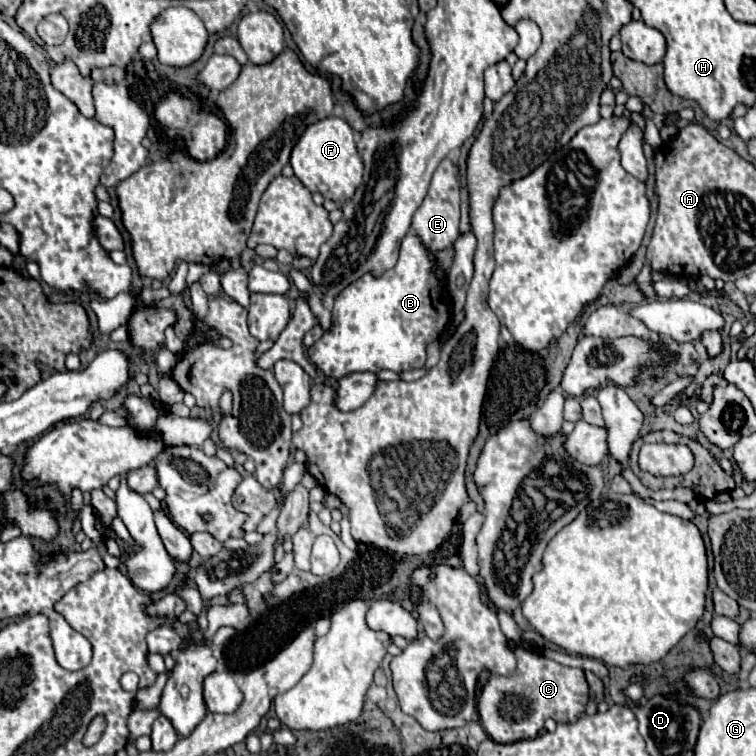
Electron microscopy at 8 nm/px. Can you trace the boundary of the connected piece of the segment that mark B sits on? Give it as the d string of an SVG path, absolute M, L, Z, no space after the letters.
M408 232L400 246L400 258L388 274L378 280L368 274L368 278L360 278L356 286L338 294L332 308L332 328L308 348L310 362L326 376L336 378L364 370L406 372L424 368L428 342L438 340L450 322L448 298L444 288L442 300L434 294L434 282L436 288L442 288L432 274L428 250L420 246L416 234Z

